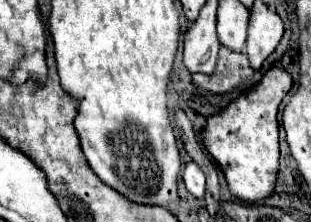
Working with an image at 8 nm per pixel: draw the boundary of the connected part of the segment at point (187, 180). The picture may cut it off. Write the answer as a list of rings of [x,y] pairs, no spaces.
[[[186,163],[184,171],[182,171],[182,181],[188,189],[188,193],[192,193],[196,199],[204,199],[204,171],[196,165],[196,163]]]

